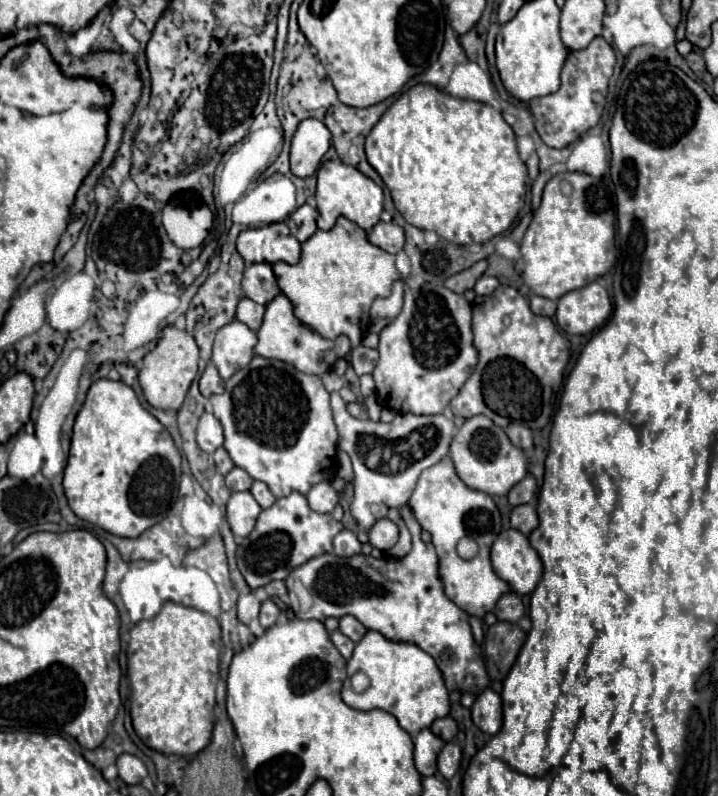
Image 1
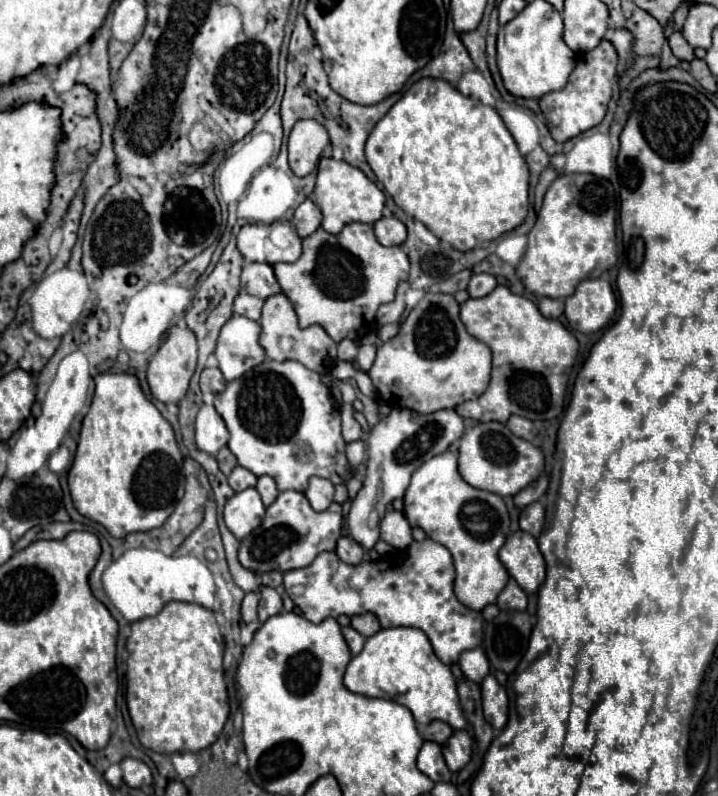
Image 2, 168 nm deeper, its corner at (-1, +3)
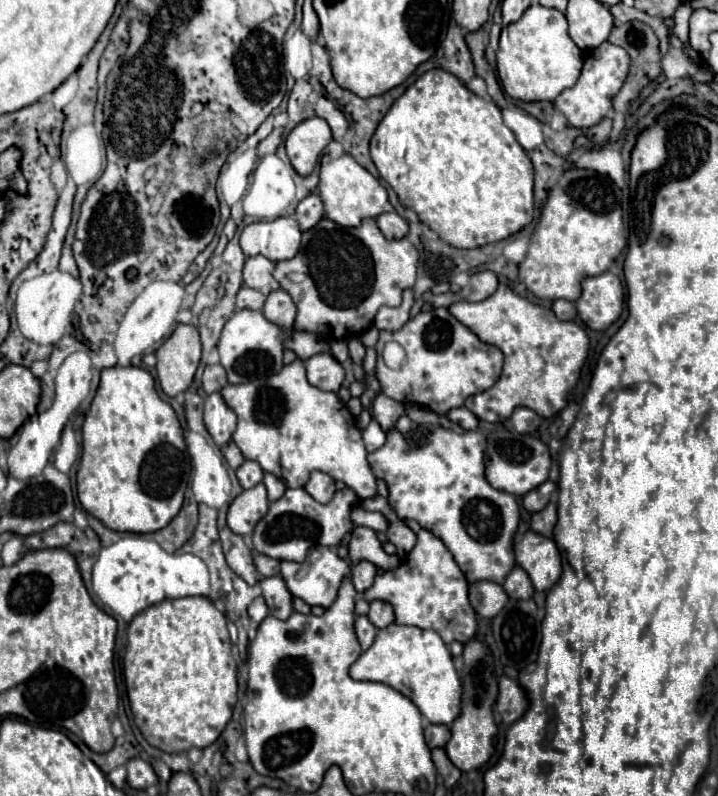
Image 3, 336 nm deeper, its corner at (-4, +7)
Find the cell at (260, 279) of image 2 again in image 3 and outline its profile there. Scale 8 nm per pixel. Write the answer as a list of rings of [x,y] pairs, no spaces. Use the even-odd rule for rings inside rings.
[[[257,255],[257,257],[249,257],[245,261],[243,267],[243,283],[251,289],[261,291],[263,295],[269,295],[271,291],[279,289],[279,283],[273,277],[275,271],[275,263]]]

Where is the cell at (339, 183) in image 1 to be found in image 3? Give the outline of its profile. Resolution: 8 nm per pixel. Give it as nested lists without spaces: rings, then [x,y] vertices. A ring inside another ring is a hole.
[[[347,153],[337,159],[333,159],[329,155],[321,157],[319,195],[323,199],[327,219],[331,219],[343,227],[357,227],[357,225],[361,225],[363,219],[381,215],[383,207],[387,203],[385,187],[381,187],[381,183]]]

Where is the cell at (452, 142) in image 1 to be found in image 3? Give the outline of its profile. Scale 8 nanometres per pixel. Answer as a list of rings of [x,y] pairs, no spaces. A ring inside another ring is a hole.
[[[443,69],[421,75],[393,103],[371,139],[371,159],[379,175],[399,195],[399,201],[411,207],[427,227],[453,247],[475,249],[495,243],[533,221],[534,169],[527,153],[503,123],[499,107],[471,93],[455,75]]]

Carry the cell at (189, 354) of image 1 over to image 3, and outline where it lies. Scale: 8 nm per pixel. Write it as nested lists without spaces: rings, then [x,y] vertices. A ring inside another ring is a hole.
[[[177,325],[171,337],[157,349],[157,377],[161,375],[161,389],[175,397],[185,391],[197,371],[201,359],[201,341],[197,327]]]

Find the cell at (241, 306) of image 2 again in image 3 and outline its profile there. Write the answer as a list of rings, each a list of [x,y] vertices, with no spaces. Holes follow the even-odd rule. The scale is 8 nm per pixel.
[[[241,287],[239,293],[237,293],[237,307],[239,309],[261,309],[265,303],[265,295],[255,291],[255,289],[249,289],[249,287]]]

